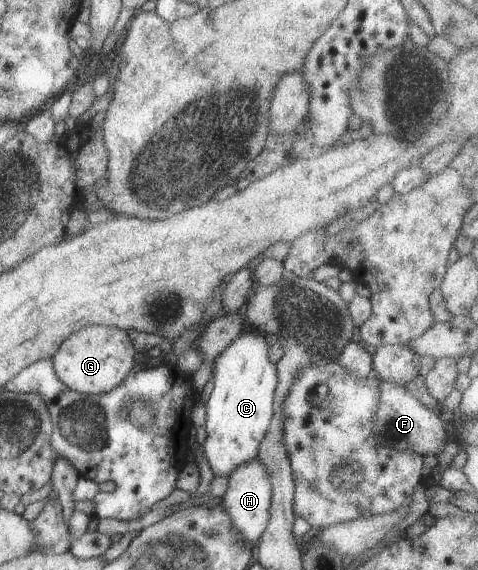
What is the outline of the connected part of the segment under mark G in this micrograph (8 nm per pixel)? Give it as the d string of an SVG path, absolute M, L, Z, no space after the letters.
M90 325L79 329L71 337L65 339L61 343L59 351L51 358L54 363L55 373L66 388L85 395L95 395L111 391L129 375L129 372L133 370L136 364L135 354L137 353L134 342L131 341L128 331L123 331L118 327Z

